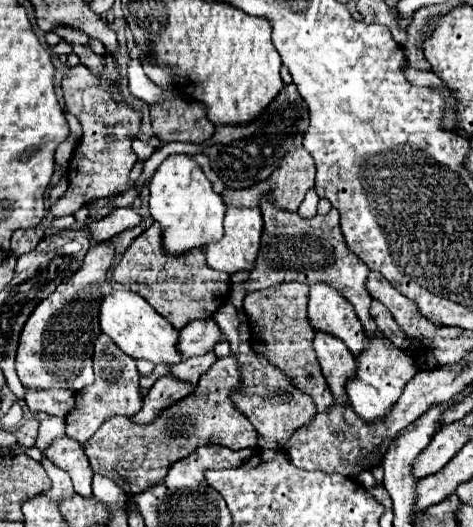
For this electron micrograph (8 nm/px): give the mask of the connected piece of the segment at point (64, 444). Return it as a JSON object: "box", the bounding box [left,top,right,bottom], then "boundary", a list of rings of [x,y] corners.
{"box":[47,437,93,499],"boundary":[[[71,437],[57,439],[57,443],[53,443],[53,447],[49,447],[47,455],[59,467],[65,467],[69,471],[69,475],[73,479],[73,487],[81,497],[85,497],[85,499],[93,497],[93,493],[91,493],[93,473],[89,471],[89,461],[85,459],[85,453],[75,439],[71,439]]]}

